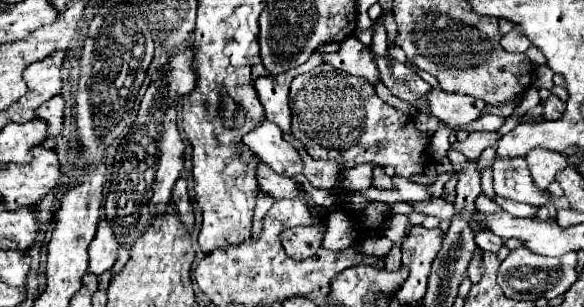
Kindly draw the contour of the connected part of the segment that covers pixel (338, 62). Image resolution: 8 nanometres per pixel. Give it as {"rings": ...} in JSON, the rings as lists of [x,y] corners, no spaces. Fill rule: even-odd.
{"rings":[[[347,37],[347,41],[341,43],[341,49],[337,53],[323,55],[323,63],[329,63],[335,69],[347,71],[351,75],[363,77],[369,83],[375,83],[379,79],[379,71],[373,61],[373,53],[355,37]]]}

